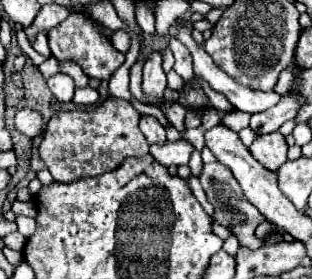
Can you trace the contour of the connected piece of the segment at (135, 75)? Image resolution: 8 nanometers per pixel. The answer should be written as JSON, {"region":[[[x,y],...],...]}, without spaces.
{"region":[[[140,59],[138,63],[134,63],[134,67],[130,69],[130,93],[144,105],[148,105],[148,101],[144,101],[144,91],[140,89],[140,81],[142,81],[142,63],[144,59]]]}

